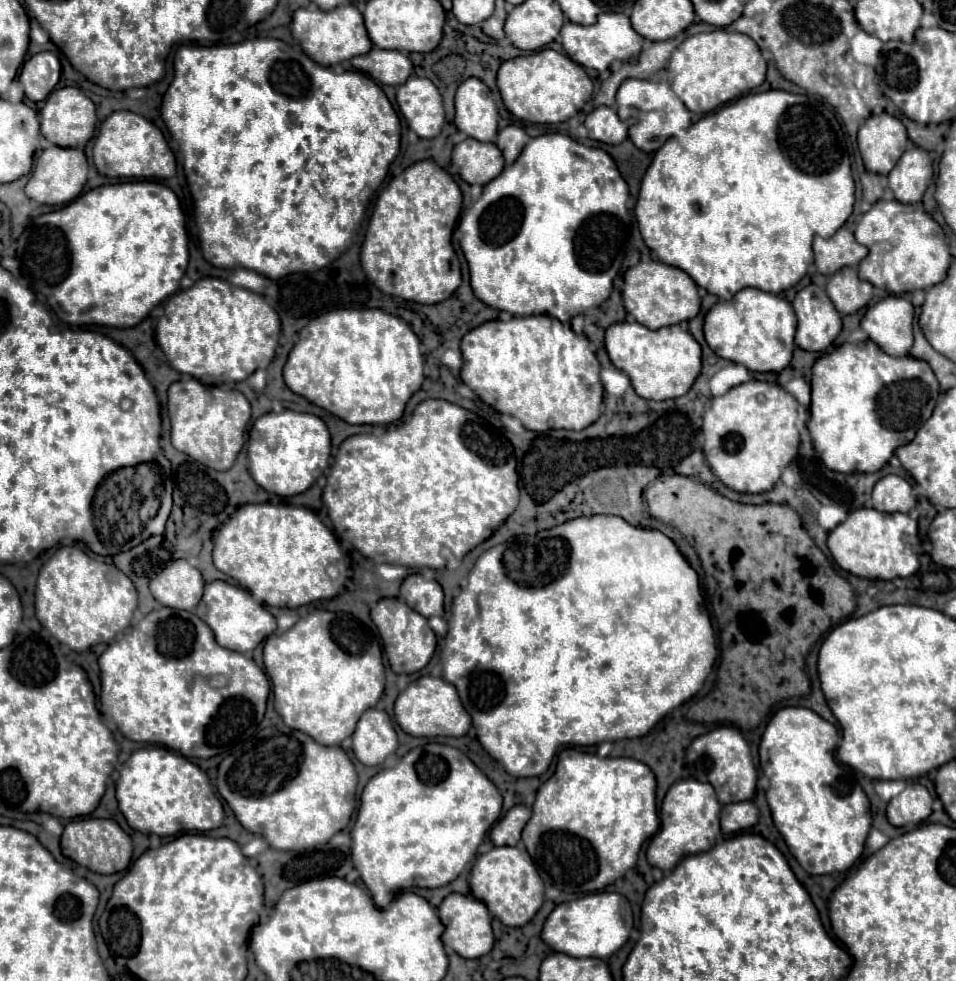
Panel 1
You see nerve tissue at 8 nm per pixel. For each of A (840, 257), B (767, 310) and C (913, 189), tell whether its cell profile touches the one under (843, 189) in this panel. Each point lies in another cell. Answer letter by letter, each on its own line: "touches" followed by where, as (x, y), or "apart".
A: touches (822, 237)
B: touches (751, 287)
C: apart

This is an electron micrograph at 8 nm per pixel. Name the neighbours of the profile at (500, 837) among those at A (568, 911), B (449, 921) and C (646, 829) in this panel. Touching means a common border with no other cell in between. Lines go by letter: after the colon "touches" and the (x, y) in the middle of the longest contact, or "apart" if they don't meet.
A: apart
B: apart
C: touches (525, 825)

